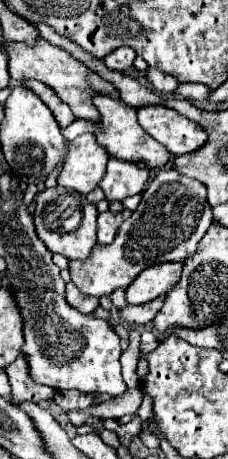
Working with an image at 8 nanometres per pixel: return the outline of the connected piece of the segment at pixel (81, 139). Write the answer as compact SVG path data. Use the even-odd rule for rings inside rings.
M93 134L77 136L71 146L63 170L57 178L59 186L71 188L81 194L89 194L103 178L109 162L107 150L95 142Z

